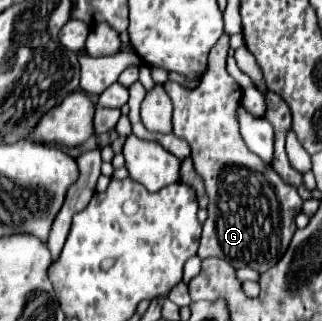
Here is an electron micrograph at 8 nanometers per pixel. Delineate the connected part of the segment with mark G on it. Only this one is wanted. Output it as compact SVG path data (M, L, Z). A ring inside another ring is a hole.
M224 34L210 50L208 70L198 88L186 90L168 80L164 82L164 90L174 104L174 134L190 144L194 170L202 176L208 194L208 218L202 224L198 256L216 256L234 268L248 266L256 272L266 272L282 258L296 232L294 218L302 210L302 198L296 188L280 180L270 164L262 162L260 156L254 156L254 152L242 144L234 116L242 100L242 88L228 74L226 58L228 36Z

